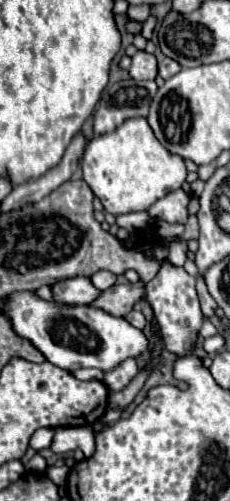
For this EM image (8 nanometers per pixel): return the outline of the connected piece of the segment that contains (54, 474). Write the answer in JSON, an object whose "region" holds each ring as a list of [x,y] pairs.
{"region":[[[48,466],[48,470],[46,470],[46,476],[54,482],[54,484],[66,484],[66,478],[68,478],[68,468],[66,466],[62,466],[62,468],[58,468],[58,466]]]}

